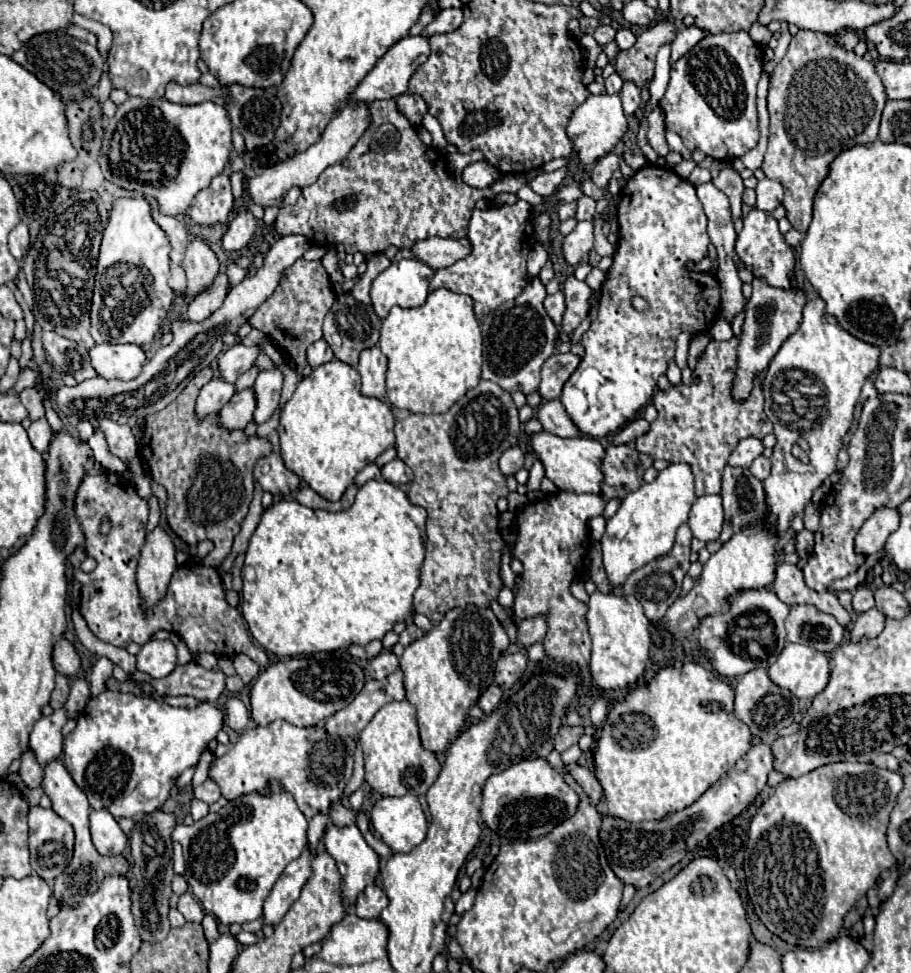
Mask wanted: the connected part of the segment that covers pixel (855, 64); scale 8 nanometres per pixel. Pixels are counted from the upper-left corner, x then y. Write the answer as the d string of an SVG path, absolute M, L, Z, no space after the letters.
M800 30L796 36L792 36L786 56L776 64L768 90L770 136L762 170L768 178L778 180L784 186L782 204L786 208L786 218L798 232L806 234L812 222L812 198L820 188L824 174L828 174L828 162L832 162L832 158L836 158L836 154L848 146L868 144L878 138L878 124L886 100L886 90L874 70L874 62L858 58L854 52L846 52L826 34Z

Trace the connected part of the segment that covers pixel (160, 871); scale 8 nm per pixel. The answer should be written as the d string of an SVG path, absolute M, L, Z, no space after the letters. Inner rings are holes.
M154 810L150 814L134 818L134 830L130 834L130 850L132 850L132 872L136 878L136 886L130 892L132 914L136 920L136 928L140 938L146 942L162 942L170 932L170 896L172 896L172 830L176 826L174 812Z

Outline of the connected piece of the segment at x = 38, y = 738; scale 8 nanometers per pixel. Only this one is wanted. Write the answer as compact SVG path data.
M64 708L54 710L52 716L42 716L32 732L30 732L30 750L40 762L40 766L46 766L48 762L56 760L62 754L62 726L66 724L66 712Z

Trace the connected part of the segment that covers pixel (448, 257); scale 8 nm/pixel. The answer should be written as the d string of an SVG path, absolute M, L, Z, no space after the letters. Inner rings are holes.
M426 238L412 246L412 254L416 260L438 270L464 258L464 254L468 254L468 242L464 242L464 238Z

